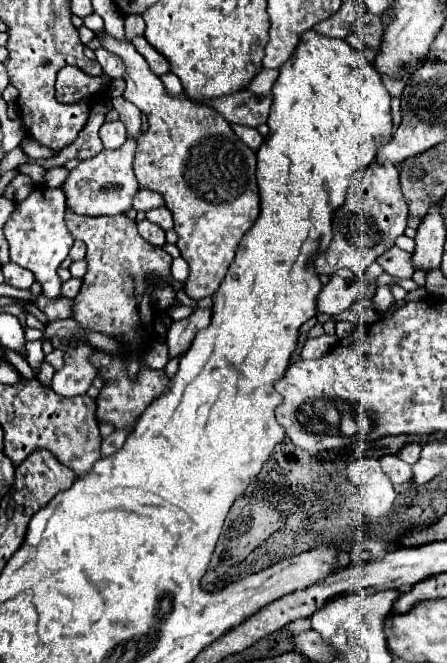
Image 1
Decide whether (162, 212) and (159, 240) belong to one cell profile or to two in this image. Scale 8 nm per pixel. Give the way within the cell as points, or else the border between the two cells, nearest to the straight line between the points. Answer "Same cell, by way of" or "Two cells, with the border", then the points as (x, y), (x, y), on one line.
Two cells, with the border (146, 218), (151, 223), (155, 223), (155, 225), (161, 227), (161, 229), (165, 230), (166, 232)

